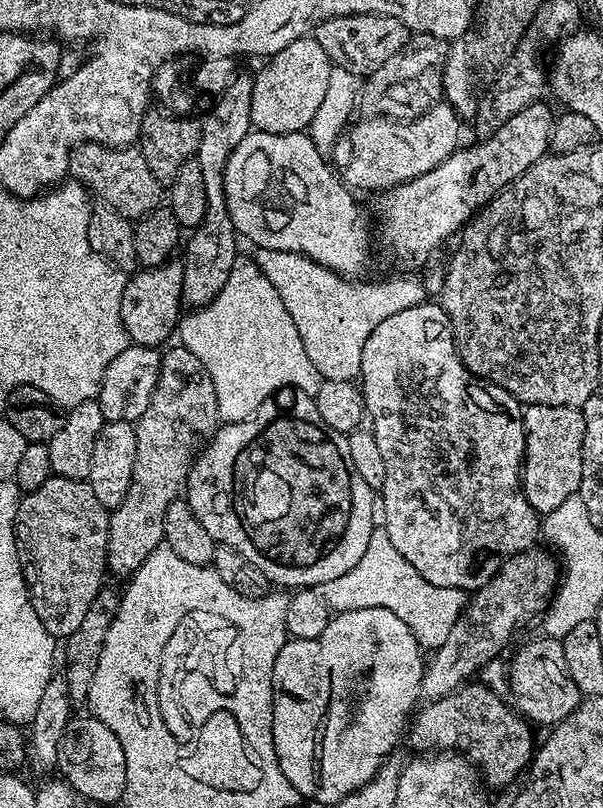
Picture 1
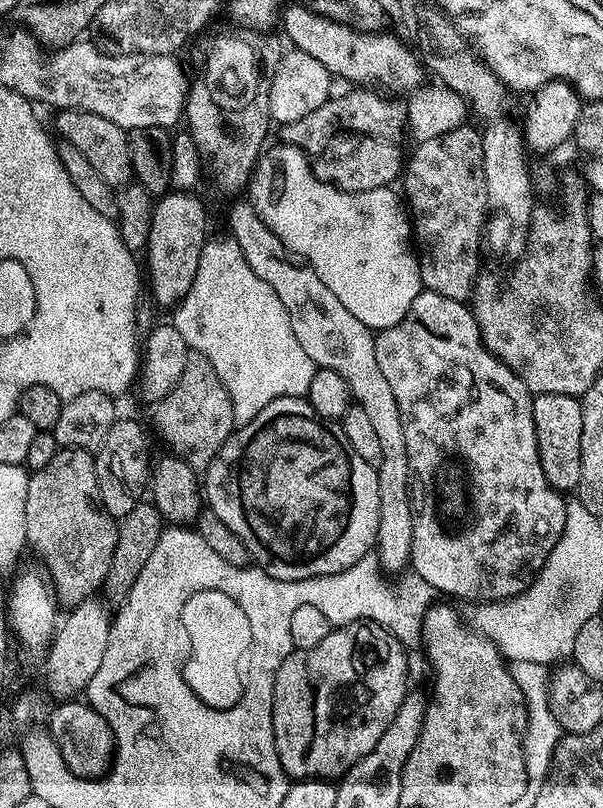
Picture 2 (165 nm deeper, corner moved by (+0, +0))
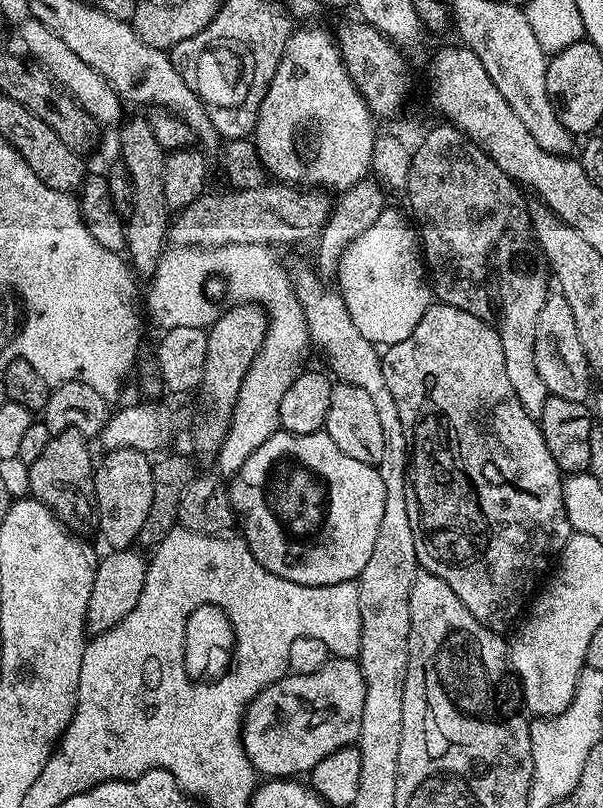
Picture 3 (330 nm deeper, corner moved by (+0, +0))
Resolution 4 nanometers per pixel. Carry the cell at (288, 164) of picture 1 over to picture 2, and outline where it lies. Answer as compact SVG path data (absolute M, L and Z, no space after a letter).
M277 152L272 163L265 162L263 166L258 166L252 172L256 180L256 204L259 205L262 219L264 219L265 229L269 233L272 232L280 239L280 244L284 248L289 248L296 257L301 261L307 262L318 279L330 290L338 302L342 303L342 306L346 307L346 310L350 312L358 321L362 322L367 328L371 328L374 332L384 331L387 328L393 328L394 325L400 323L402 318L410 310L410 306L413 305L416 297L420 296L424 287L421 282L420 264L417 255L414 253L412 247L412 220L401 198L401 195L394 192L395 189L391 187L379 188L378 190L368 190L362 192L342 192L338 191L335 187L332 191L329 191L328 187L321 187L312 176L308 174L307 168L304 166L303 160L300 155L296 155L296 152Z

